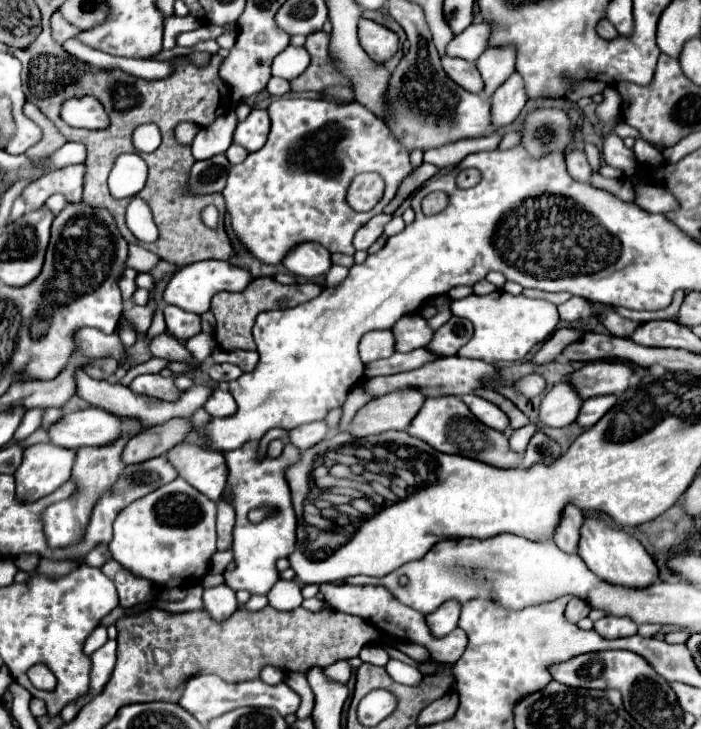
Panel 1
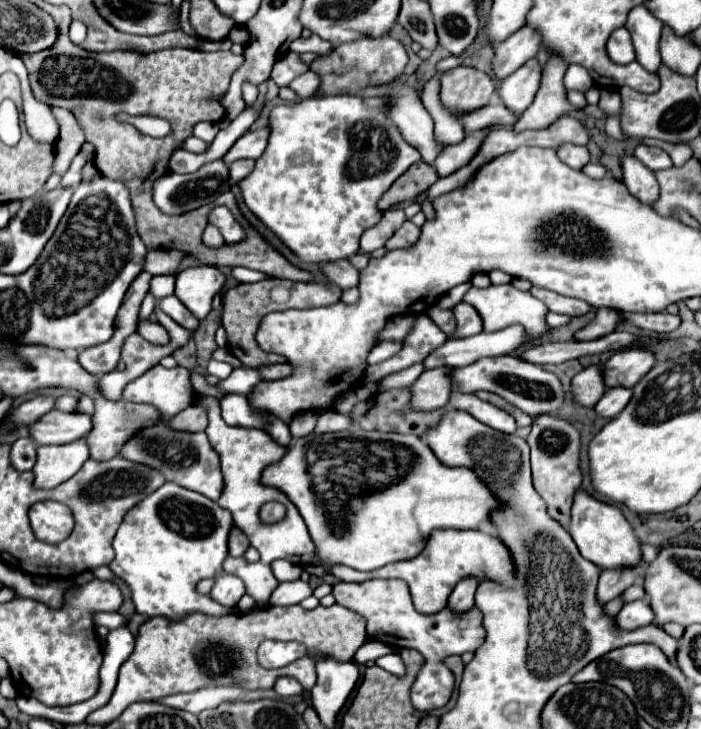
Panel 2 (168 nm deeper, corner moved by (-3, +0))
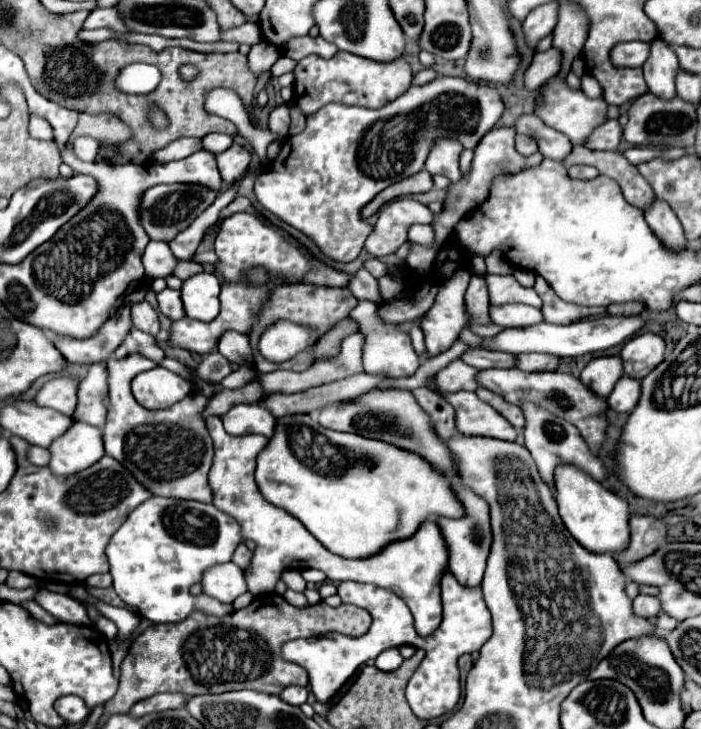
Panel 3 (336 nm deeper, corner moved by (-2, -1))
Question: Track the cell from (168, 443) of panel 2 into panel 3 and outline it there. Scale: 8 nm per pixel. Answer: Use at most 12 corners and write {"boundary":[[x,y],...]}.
{"boundary":[[108,361],[106,455],[152,495],[212,503],[214,449],[194,393],[144,409]]}

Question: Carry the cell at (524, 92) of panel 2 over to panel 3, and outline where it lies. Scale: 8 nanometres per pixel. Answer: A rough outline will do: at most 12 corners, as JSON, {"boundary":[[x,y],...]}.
{"boundary":[[560,51],[536,53],[524,73],[524,87],[538,91],[558,73]]}

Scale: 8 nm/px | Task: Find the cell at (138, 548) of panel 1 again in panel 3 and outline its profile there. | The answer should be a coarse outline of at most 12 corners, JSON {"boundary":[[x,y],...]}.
{"boundary":[[154,495],[106,547],[114,591],[152,623],[234,613],[192,595],[240,527]]}

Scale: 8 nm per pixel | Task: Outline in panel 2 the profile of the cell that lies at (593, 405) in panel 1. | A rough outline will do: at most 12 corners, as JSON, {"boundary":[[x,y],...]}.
{"boundary":[[609,388],[595,412],[615,418],[627,406],[629,388]]}

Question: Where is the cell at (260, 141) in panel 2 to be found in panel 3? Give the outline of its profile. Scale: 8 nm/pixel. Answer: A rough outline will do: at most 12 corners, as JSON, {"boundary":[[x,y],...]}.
{"boundary":[[236,143],[218,153],[224,185],[248,169],[252,153]]}

